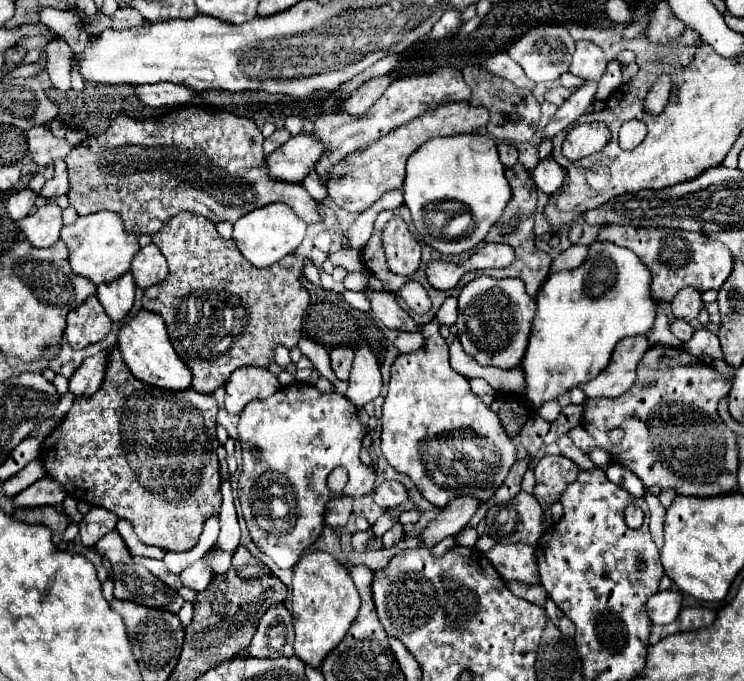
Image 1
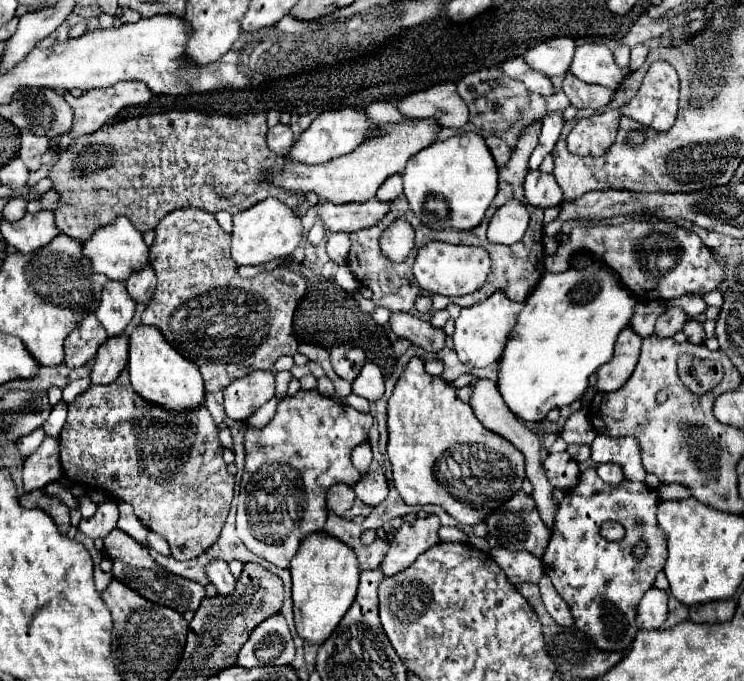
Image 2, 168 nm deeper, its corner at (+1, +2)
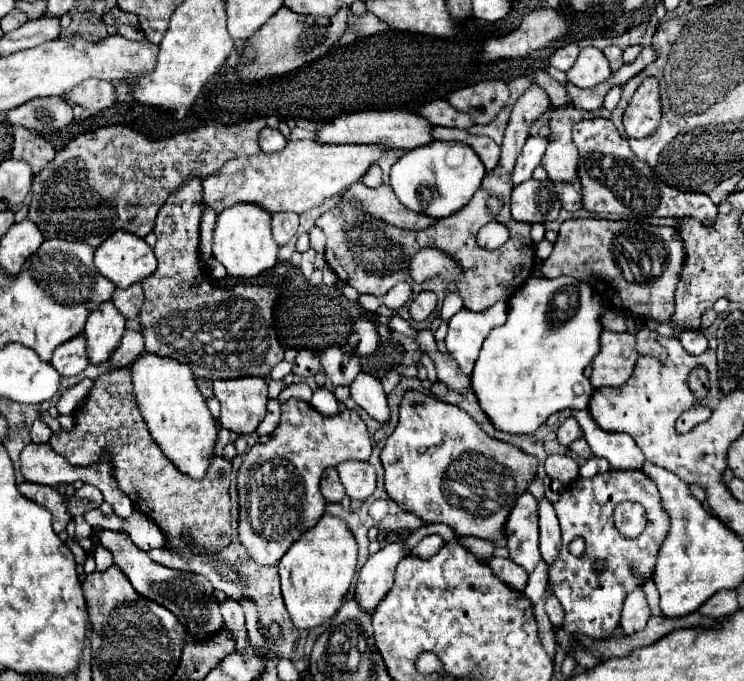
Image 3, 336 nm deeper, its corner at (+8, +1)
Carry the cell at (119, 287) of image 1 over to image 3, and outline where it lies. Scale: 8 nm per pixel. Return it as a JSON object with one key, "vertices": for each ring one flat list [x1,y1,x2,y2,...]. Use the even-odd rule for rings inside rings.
{"vertices":[[106,301,88,317,84,337,88,341,88,357,90,363,98,365,108,361,112,351,118,347,124,333,124,315,114,309,112,301]]}

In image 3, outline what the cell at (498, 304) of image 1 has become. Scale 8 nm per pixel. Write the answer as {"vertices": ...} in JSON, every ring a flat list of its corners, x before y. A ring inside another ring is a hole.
{"vertices":[[498,301,486,311,472,313,470,309,460,309,448,323,446,349,458,361,464,373,472,373,480,347,488,333,502,325,508,315,508,303]]}

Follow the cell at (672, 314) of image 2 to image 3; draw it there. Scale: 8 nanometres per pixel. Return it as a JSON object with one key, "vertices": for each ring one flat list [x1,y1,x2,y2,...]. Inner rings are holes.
{"vertices":[[642,327,638,333,636,333,636,349,640,355,652,355,659,360,665,360,667,358,667,352,662,349,662,345,658,343,658,333,648,329,648,327]]}

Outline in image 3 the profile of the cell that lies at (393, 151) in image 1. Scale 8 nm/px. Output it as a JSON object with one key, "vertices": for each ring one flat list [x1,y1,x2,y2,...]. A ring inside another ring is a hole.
{"vertices":[[314,139,288,141,280,153,258,153,228,161,216,175,202,181,204,203,216,213,234,203,256,203,270,213,304,213,362,181,368,169,390,151,384,145,320,145]]}

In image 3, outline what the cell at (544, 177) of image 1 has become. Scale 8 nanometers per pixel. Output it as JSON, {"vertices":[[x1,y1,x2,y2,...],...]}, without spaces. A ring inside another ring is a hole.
{"vertices":[[528,179,512,191,512,217,516,221,544,223,554,221,560,213,560,199,550,179]]}

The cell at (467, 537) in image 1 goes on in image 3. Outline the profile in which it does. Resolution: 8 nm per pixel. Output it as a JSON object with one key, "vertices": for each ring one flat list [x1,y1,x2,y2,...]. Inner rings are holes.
{"vertices":[[428,535,412,549,412,553,416,557,432,557,442,549,442,545,444,545,444,539,440,535]]}

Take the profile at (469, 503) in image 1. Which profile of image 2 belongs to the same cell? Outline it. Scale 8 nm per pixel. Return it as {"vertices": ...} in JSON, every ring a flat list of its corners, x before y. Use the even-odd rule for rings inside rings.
{"vertices":[[435,514,427,518,417,518,413,522,403,522,395,538,391,540,391,546,385,558,379,564,379,570,383,572,383,576,395,576,407,570,417,560,419,554,423,554,427,548,437,544,439,526,441,524]]}

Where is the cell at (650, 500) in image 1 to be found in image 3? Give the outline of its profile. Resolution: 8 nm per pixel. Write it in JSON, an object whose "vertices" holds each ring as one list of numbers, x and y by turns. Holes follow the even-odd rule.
{"vertices":[[586,409,574,411,572,415,584,429,584,439,588,441,594,457,608,459,610,469,642,469,644,455,628,433,602,431]]}

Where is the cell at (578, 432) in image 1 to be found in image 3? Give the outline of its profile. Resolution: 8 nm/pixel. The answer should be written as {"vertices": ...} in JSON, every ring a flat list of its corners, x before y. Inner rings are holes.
{"vertices":[[568,417,564,423,560,423,556,435,558,435,558,441,568,447,572,441,582,437,582,429,580,429,580,425,578,425,578,421,574,417]]}

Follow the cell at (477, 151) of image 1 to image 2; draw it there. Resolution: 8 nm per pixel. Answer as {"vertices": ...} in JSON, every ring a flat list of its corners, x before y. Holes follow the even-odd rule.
{"vertices":[[467,132,461,136,433,142,405,166,403,186,409,208,431,228,475,228,497,194,497,164,487,150,483,136]]}

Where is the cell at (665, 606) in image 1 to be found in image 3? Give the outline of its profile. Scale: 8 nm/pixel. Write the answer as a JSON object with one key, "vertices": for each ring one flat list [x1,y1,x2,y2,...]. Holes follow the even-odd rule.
{"vertices":[[636,589,624,601,620,627,624,629,624,633,636,633,644,629,648,619,650,619,650,607,646,601,646,595,642,589]]}

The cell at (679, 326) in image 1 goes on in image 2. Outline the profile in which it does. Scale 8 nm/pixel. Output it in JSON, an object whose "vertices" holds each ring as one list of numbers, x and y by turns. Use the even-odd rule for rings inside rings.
{"vertices":[[687,320,685,326,683,326,683,332,685,332,685,336,691,344,703,344,705,342,705,330,703,330,701,322]]}

